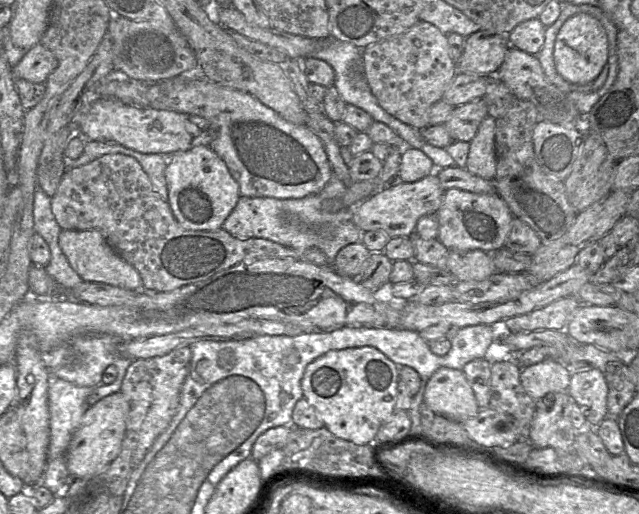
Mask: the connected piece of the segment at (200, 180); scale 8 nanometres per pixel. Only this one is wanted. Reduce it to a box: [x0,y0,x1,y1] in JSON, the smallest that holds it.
[165,145,241,230]

